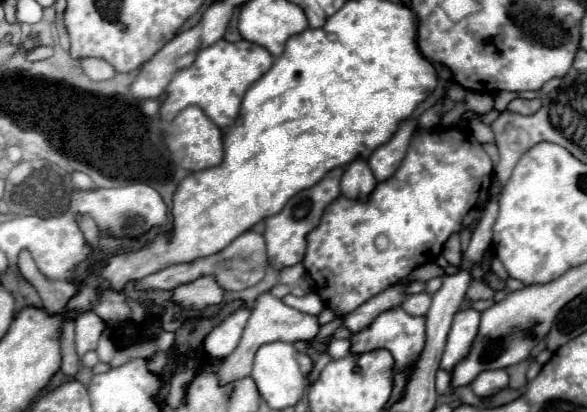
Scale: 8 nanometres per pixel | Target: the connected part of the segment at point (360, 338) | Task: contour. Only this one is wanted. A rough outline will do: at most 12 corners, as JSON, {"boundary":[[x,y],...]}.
{"boundary":[[402,307],[352,335],[352,353],[384,347],[396,371],[424,349],[424,317]]}

